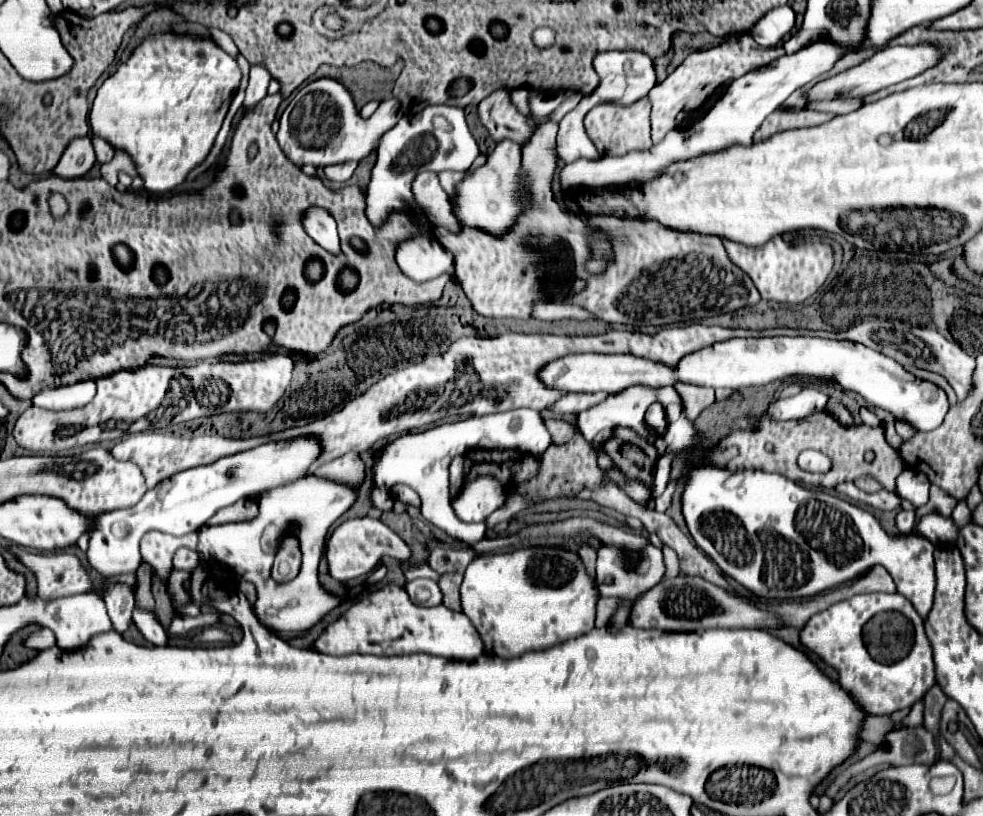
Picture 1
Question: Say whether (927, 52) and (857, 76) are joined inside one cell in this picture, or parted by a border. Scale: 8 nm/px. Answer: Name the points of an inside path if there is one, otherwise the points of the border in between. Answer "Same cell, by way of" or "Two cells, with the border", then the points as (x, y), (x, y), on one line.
Same cell, by way of (874, 64)

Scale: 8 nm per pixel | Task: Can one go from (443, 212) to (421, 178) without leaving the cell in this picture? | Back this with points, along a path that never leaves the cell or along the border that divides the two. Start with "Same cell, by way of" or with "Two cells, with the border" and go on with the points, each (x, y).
Same cell, by way of (428, 200)

